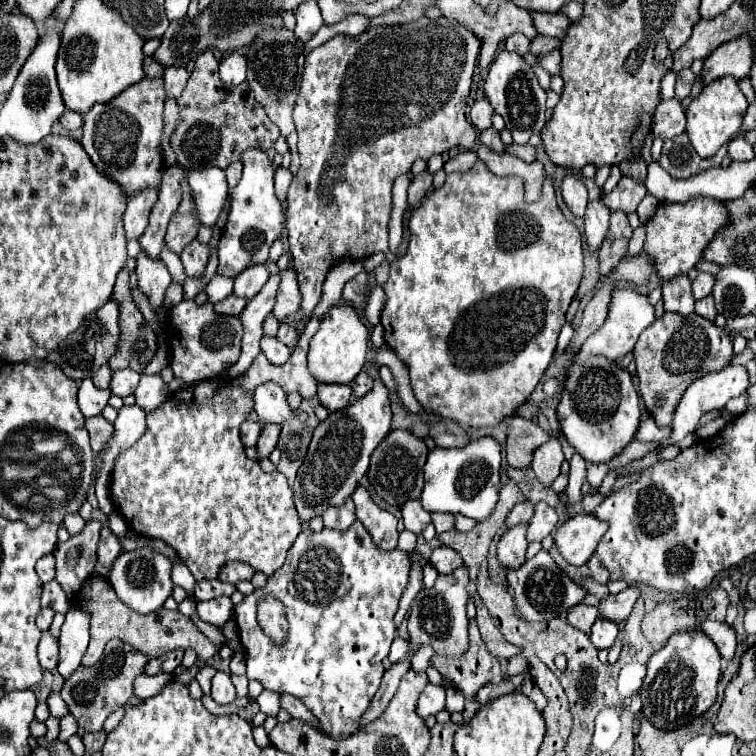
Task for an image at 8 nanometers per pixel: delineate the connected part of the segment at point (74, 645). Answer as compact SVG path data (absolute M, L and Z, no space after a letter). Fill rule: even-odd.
M71 605L59 637L59 662L57 669L67 679L75 667L81 665L81 659L89 644L89 615Z

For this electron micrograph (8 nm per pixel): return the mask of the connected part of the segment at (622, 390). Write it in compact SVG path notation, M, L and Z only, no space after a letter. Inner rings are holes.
M589 357L589 361L585 365L573 363L573 367L569 369L565 387L563 387L557 417L559 417L565 439L575 447L575 451L587 463L607 463L615 455L619 455L635 439L637 429L639 429L639 415L641 415L641 411L639 411L637 389L633 385L631 375L625 369L621 369L617 363L609 361L607 357Z

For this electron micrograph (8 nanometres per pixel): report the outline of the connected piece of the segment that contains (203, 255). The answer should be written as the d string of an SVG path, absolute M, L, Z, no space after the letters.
M195 239L193 243L189 243L189 245L183 249L181 261L183 261L185 273L187 273L189 277L201 279L203 273L205 273L207 261L209 261L209 247L203 245L203 243L199 243L199 239Z

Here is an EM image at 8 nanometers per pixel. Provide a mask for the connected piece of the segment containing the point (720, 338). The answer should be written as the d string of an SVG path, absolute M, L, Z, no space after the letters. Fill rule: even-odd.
M665 313L663 319L657 319L645 333L641 333L635 349L635 363L637 363L637 379L639 379L639 393L645 401L647 411L655 419L659 427L671 427L675 407L685 393L685 389L709 371L719 371L729 365L733 355L733 341L731 337L717 327L713 321L705 321L703 317L691 313L687 317L679 313ZM667 365L673 367L693 367L693 369L677 369L669 371Z

